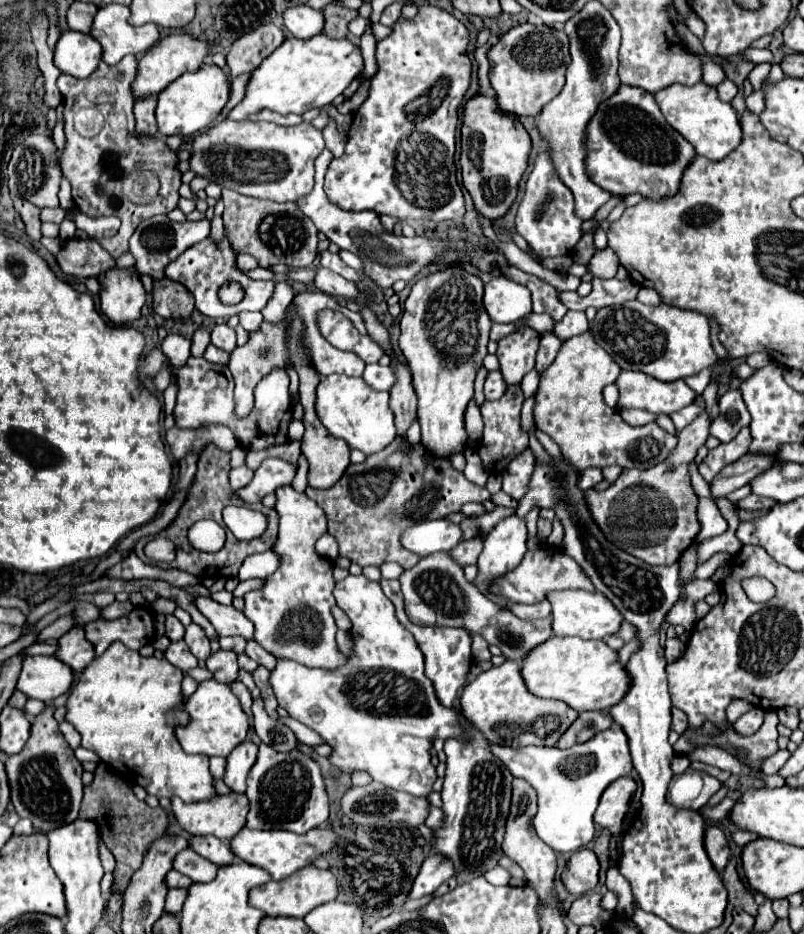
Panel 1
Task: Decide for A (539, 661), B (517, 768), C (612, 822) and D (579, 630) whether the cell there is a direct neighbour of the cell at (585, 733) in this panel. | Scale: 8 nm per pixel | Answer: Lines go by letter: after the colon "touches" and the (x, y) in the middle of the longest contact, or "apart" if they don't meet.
A: touches (588, 710)
B: touches (585, 740)
C: apart
D: apart

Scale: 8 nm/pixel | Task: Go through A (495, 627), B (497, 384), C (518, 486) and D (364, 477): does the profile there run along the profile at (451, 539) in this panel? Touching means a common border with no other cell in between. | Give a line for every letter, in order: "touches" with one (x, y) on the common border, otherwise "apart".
A: touches (435, 552)
B: apart
C: apart
D: touches (408, 527)

